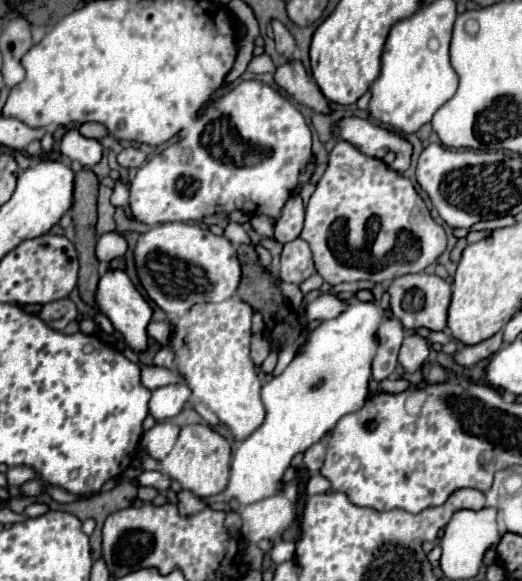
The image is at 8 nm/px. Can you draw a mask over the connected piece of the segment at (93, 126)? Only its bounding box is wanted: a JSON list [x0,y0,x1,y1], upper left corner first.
[78,123,108,139]

